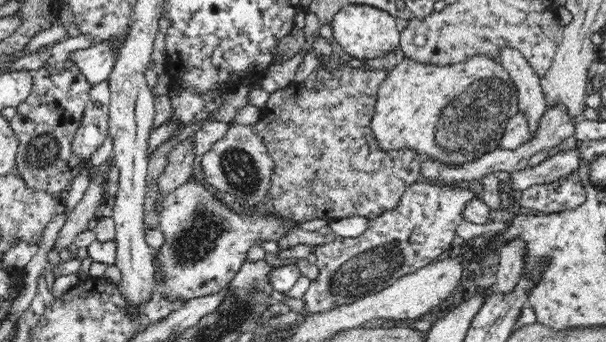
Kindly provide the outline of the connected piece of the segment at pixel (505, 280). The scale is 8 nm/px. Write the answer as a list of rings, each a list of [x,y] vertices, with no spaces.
[[[511,239],[501,245],[499,256],[497,283],[494,290],[508,293],[516,287],[517,281],[523,274],[525,258],[527,258],[527,243],[523,239]]]

